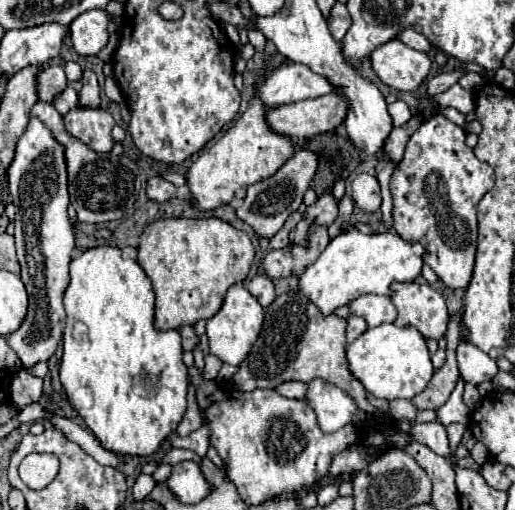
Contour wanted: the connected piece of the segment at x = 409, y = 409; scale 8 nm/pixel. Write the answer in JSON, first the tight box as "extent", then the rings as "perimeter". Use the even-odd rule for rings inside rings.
{"extent":[389,399,417,421],"perimeter":[[[395,399],[391,401],[391,407],[389,407],[389,413],[393,413],[397,419],[409,419],[409,421],[415,419],[415,411],[417,409],[407,399]]]}

